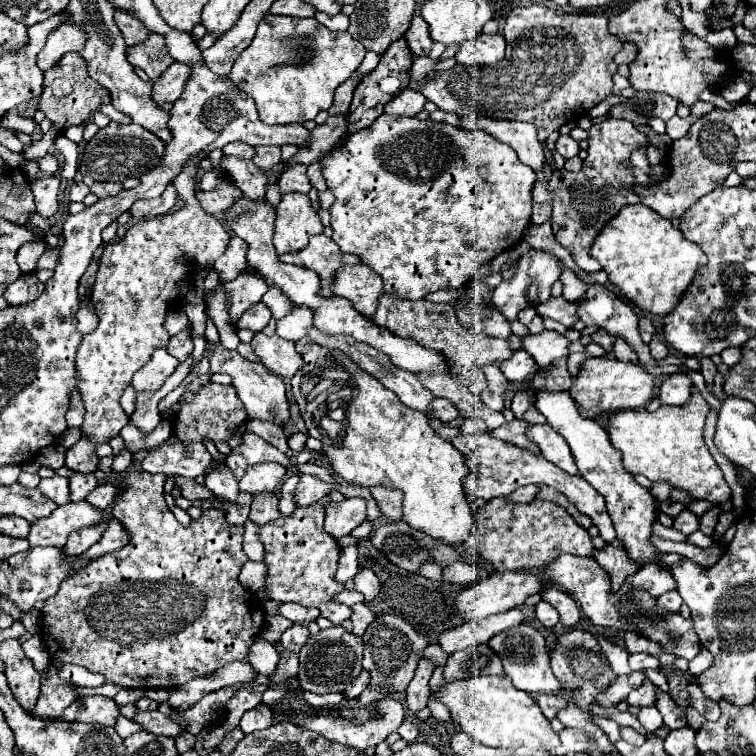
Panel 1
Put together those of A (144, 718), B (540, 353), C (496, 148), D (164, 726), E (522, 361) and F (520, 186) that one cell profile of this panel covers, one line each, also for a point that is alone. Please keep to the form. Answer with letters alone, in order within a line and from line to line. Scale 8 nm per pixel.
A D
B
C F
E

